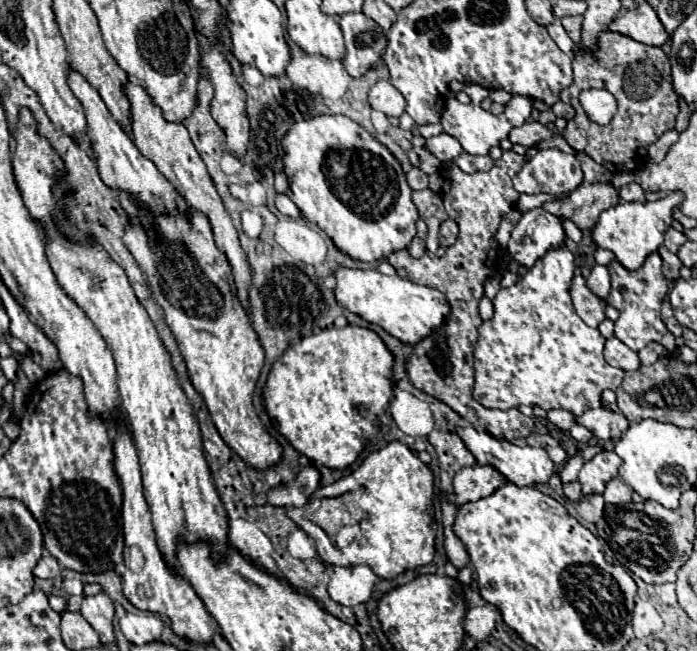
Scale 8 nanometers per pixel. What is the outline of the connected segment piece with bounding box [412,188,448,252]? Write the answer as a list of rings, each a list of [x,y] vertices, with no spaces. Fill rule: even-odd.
[[[430,188],[420,190],[420,192],[412,192],[412,202],[420,214],[420,218],[426,222],[428,226],[428,236],[426,236],[426,246],[430,252],[436,252],[440,246],[438,240],[438,228],[440,224],[448,218],[444,212],[444,204],[442,198],[438,194],[434,194]]]

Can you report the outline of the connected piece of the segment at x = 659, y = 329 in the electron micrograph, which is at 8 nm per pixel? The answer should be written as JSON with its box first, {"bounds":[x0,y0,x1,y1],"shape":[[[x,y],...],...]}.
{"bounds":[608,252,668,350],"shape":[[[658,252],[650,254],[642,268],[630,272],[626,270],[620,262],[610,262],[608,266],[610,276],[612,276],[612,290],[608,296],[608,304],[614,306],[620,316],[614,326],[614,336],[624,342],[632,350],[642,350],[650,342],[660,342],[660,338],[668,332],[664,322],[660,320],[660,304],[664,296],[668,294],[668,280],[662,276],[662,258]]]}

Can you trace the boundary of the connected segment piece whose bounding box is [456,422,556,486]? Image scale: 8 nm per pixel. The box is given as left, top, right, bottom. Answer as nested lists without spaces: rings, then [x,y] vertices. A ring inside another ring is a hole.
[[[460,422],[456,426],[458,436],[462,436],[462,442],[466,444],[466,448],[474,454],[474,458],[478,460],[478,464],[490,464],[494,466],[508,482],[516,484],[516,486],[534,486],[534,484],[548,484],[548,480],[556,474],[556,466],[550,460],[548,452],[544,448],[530,448],[530,446],[516,446],[508,440],[498,440],[486,432],[478,432],[474,430],[470,424]]]

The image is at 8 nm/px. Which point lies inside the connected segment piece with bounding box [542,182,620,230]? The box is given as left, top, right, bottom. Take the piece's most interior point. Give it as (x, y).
(584, 204)

